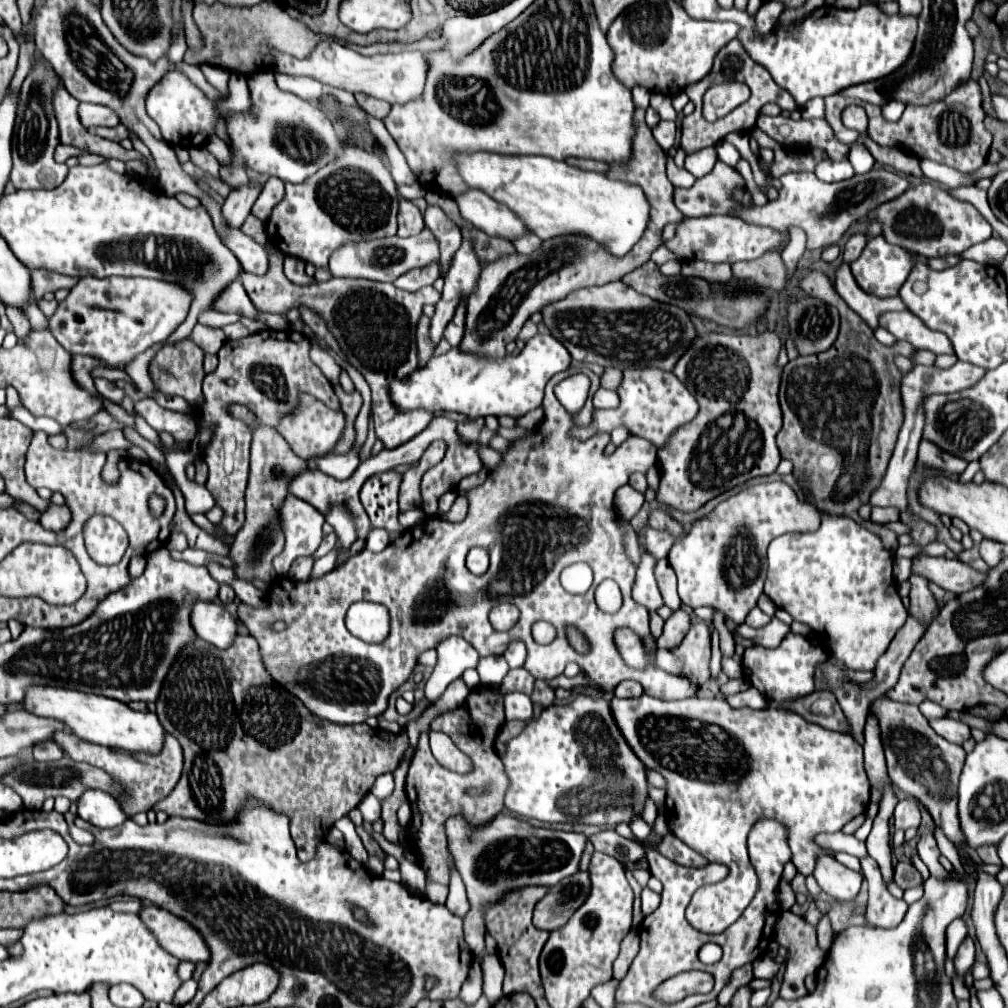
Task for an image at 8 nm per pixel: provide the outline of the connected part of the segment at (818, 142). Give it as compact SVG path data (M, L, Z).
M762 114L758 118L756 126L786 148L806 146L806 142L808 142L810 150L812 148L824 148L832 160L848 158L850 146L836 142L828 122L822 122L822 120L796 122L796 120L788 120L788 118L774 118L774 116Z

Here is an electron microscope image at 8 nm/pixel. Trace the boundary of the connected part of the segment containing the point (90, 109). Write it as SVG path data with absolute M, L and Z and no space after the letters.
M84 102L84 104L80 104L80 122L86 128L92 128L92 126L94 128L96 126L118 126L120 124L120 118L108 106Z

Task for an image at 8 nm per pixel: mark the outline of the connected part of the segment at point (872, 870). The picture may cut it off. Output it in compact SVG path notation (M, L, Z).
M870 856L860 858L860 864L862 864L862 874L870 884L870 900L868 900L868 910L866 910L868 922L880 928L892 928L900 924L908 906L902 900L896 900L884 888L880 868Z

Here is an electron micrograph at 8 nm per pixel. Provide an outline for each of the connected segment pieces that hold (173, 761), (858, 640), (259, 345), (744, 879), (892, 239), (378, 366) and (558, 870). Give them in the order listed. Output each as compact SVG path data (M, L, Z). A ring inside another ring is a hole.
M56 732L56 736L52 736L52 738L64 748L66 756L70 756L72 760L88 762L96 768L102 768L110 776L116 776L116 780L120 780L126 786L128 794L124 800L120 800L120 806L124 808L124 812L128 812L128 816L134 816L138 812L148 812L156 802L160 802L174 790L174 786L178 784L178 780L182 776L182 766L184 766L182 746L170 734L168 734L168 744L164 744L164 752L160 756L132 756L132 752L128 754L124 750L88 744L72 732Z
M820 512L820 528L816 532L802 534L784 534L774 538L768 546L768 574L764 582L764 594L772 602L792 614L794 620L812 626L812 630L830 640L830 654L838 660L838 666L820 666L822 680L830 688L840 688L850 678L846 670L874 670L878 658L886 652L892 636L906 622L908 610L904 608L898 596L898 584L894 582L892 562L894 556L882 546L882 540L858 526L848 516L832 516Z
M262 330L242 340L228 340L224 348L220 348L218 358L218 368L204 378L204 402L198 406L198 414L212 426L212 438L204 448L204 462L208 464L206 488L224 510L222 528L234 536L244 526L244 490L250 470L252 428L248 428L244 420L234 418L228 408L242 404L250 408L258 424L276 430L282 418L298 408L300 394L310 394L334 410L340 408L340 400L328 378L310 360L310 340L302 332ZM230 378L236 380L236 386L226 384Z
M648 694L640 698L612 698L616 706L616 722L624 732L628 744L646 768L660 772L666 782L666 822L676 838L700 852L710 862L720 862L730 868L730 876L718 884L698 890L686 908L688 922L706 934L718 934L726 930L752 900L758 878L748 862L746 838L758 820L770 818L786 828L788 846L792 850L792 862L804 876L812 874L820 856L834 856L832 850L816 844L818 834L838 832L844 824L866 812L870 802L870 784L862 766L862 746L848 734L826 730L818 724L806 722L798 712L784 708L732 708L726 700L718 698L690 698L666 702ZM688 776L720 776L738 778L704 782Z
M930 182L918 184L902 196L876 206L862 220L868 224L878 222L882 226L882 236L888 244L896 244L926 258L962 254L972 244L984 242L992 236L992 226L970 202L962 202L954 198L948 190Z
M268 242L272 250L268 254L268 276L252 276L242 272L240 282L248 288L248 296L252 304L260 312L272 314L286 314L292 308L308 308L318 314L330 334L336 338L342 354L346 360L366 378L372 390L372 420L376 426L378 438L384 442L386 448L396 448L416 434L420 434L434 418L432 412L420 410L400 410L392 398L388 384L396 378L406 378L420 370L418 362L418 346L416 346L416 326L422 316L424 304L436 304L440 294L428 286L418 292L396 290L394 284L382 284L372 280L356 280L356 278L330 278L328 282L316 282L308 286L292 284L283 272L285 255L272 243Z
M510 814L496 816L484 832L468 832L468 828L464 828L464 820L454 816L446 824L446 832L452 856L456 856L456 868L468 890L470 912L464 916L464 936L476 956L484 954L484 904L488 904L488 900L496 900L496 896L500 896L500 892L508 892L508 888L522 888L524 884L558 884L562 878L580 870L580 858L586 846L584 834L534 828Z

